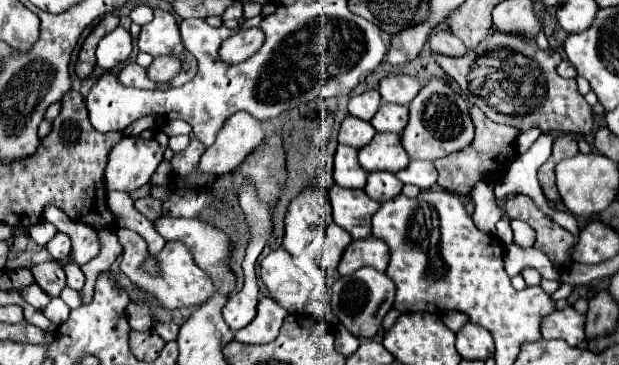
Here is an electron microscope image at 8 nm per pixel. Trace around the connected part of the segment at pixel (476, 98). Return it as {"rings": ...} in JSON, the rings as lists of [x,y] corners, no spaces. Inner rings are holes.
{"rings":[[[491,31],[485,41],[477,45],[477,49],[469,49],[465,57],[441,57],[431,53],[433,59],[443,67],[447,75],[451,75],[467,99],[475,107],[491,107],[489,113],[483,111],[489,119],[497,123],[507,123],[517,127],[519,131],[527,131],[529,127],[537,125],[541,131],[565,131],[565,133],[589,133],[593,129],[593,109],[585,101],[585,97],[577,91],[575,79],[563,79],[557,75],[555,67],[561,63],[561,55],[553,49],[539,49],[535,39],[523,35],[511,35],[503,31]]]}

